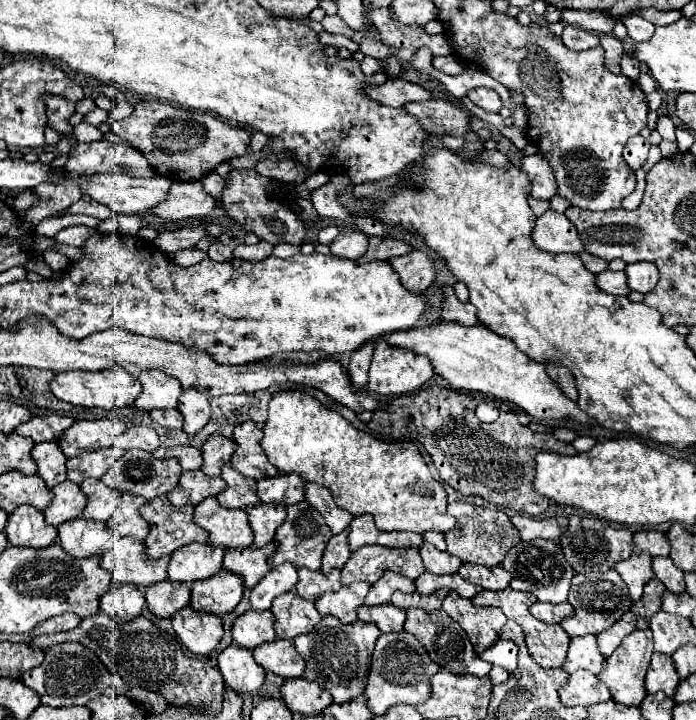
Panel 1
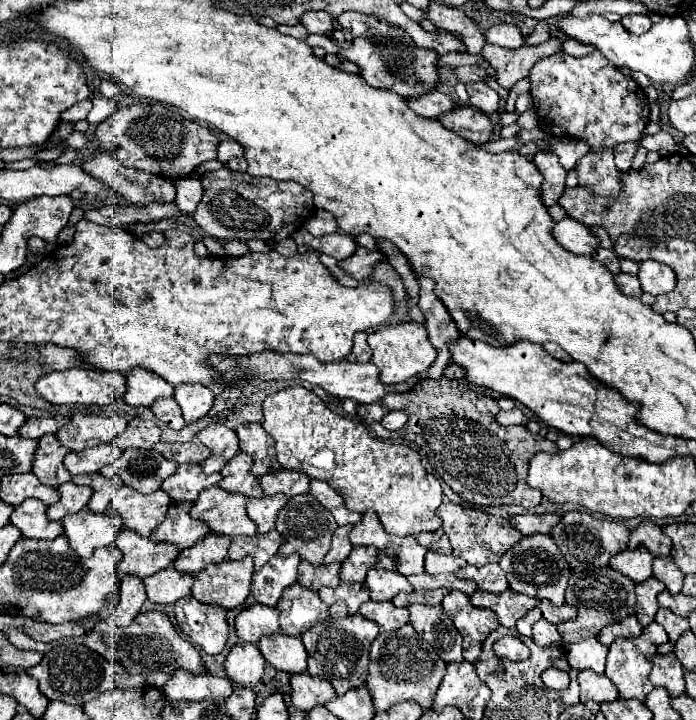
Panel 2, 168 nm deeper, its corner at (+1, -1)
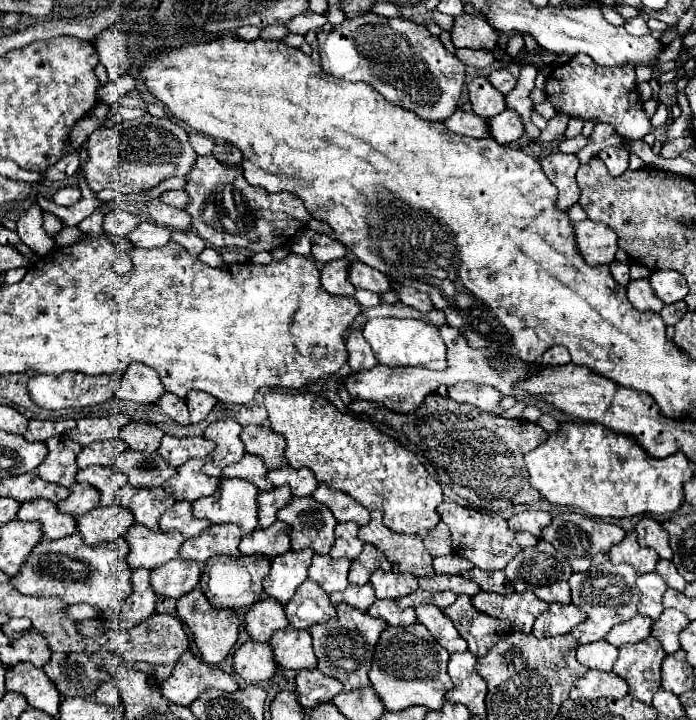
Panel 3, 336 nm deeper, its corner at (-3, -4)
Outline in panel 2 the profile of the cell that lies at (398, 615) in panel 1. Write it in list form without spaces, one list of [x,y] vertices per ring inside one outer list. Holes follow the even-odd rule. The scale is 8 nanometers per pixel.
[[[364,602],[360,614],[368,620],[374,620],[384,632],[402,628],[408,622],[408,608],[396,608],[392,602]]]

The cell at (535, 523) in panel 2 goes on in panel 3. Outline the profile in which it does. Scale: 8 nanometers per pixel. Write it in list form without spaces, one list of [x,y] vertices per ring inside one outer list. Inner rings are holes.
[[[522,511],[514,517],[510,517],[508,525],[512,531],[526,531],[534,537],[540,537],[540,533],[552,523],[552,515],[544,511]]]

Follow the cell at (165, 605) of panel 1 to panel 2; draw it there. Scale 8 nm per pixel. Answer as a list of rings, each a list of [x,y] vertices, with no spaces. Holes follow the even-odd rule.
[[[174,568],[160,570],[148,578],[142,578],[148,600],[154,604],[174,604],[178,598],[184,598],[190,594],[192,588],[192,576],[190,574],[180,574]]]

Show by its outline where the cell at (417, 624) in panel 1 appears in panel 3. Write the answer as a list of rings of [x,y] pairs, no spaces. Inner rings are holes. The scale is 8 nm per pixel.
[[[418,605],[416,607],[418,621],[426,625],[432,637],[448,651],[448,653],[462,653],[466,651],[466,641],[456,631],[454,623],[436,607],[436,605]]]

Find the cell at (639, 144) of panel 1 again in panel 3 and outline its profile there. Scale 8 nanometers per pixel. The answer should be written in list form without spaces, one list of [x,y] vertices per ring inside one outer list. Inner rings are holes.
[[[616,145],[616,147],[608,147],[604,149],[598,157],[604,161],[604,165],[608,167],[608,171],[618,177],[620,173],[624,173],[628,169],[628,149],[622,147],[622,145]]]

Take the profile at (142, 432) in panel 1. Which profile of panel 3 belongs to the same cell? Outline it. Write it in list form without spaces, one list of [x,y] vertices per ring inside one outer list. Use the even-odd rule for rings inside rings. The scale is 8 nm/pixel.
[[[130,421],[122,429],[120,437],[134,451],[156,451],[160,445],[160,439],[164,437],[164,431],[148,421]]]

